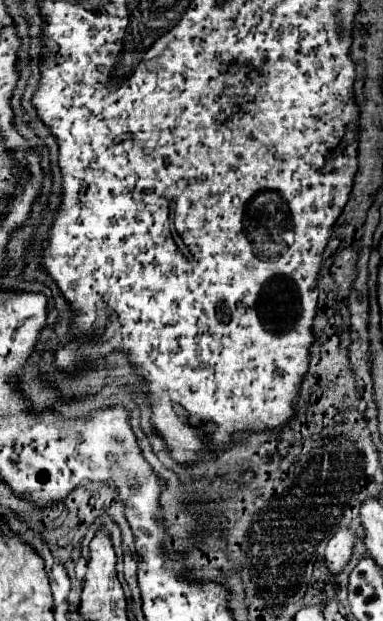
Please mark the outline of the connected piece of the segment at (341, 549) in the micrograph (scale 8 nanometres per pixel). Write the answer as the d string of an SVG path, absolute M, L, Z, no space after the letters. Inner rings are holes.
M341 530L337 532L325 550L325 560L327 560L327 568L337 574L349 560L351 556L351 548L353 548L353 532L351 530Z

